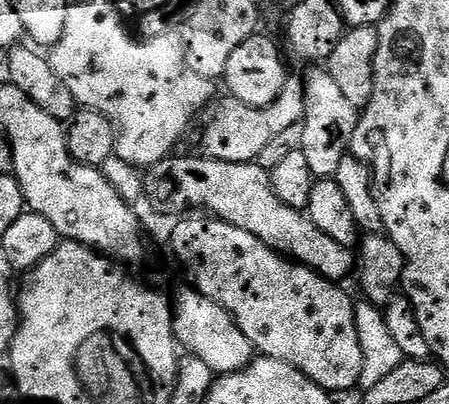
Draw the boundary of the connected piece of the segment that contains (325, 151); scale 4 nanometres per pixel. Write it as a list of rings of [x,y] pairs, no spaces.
[[[323,66],[316,67],[304,79],[304,123],[299,124],[300,142],[298,150],[306,157],[310,173],[316,179],[335,176],[338,165],[346,157],[348,142],[353,142],[356,133],[358,108],[349,102],[338,85],[328,76]]]

